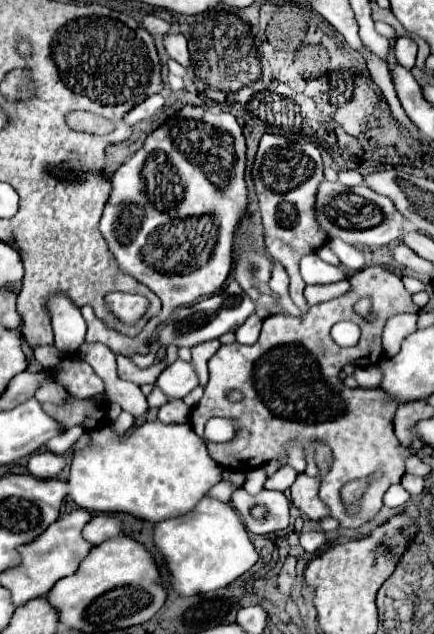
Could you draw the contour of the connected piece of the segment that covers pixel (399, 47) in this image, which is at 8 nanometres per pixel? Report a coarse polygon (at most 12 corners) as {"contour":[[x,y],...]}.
{"contour":[[411,38],[393,42],[395,60],[411,70],[417,44]]}

